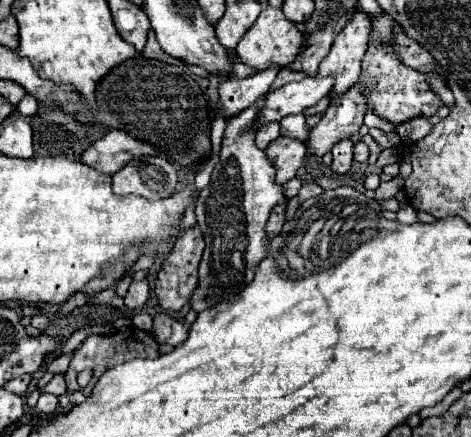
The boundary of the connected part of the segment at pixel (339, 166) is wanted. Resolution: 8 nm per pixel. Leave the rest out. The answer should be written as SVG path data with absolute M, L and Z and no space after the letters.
M341 140L333 146L333 162L331 162L331 170L335 174L345 174L351 168L353 162L353 142L351 140Z

